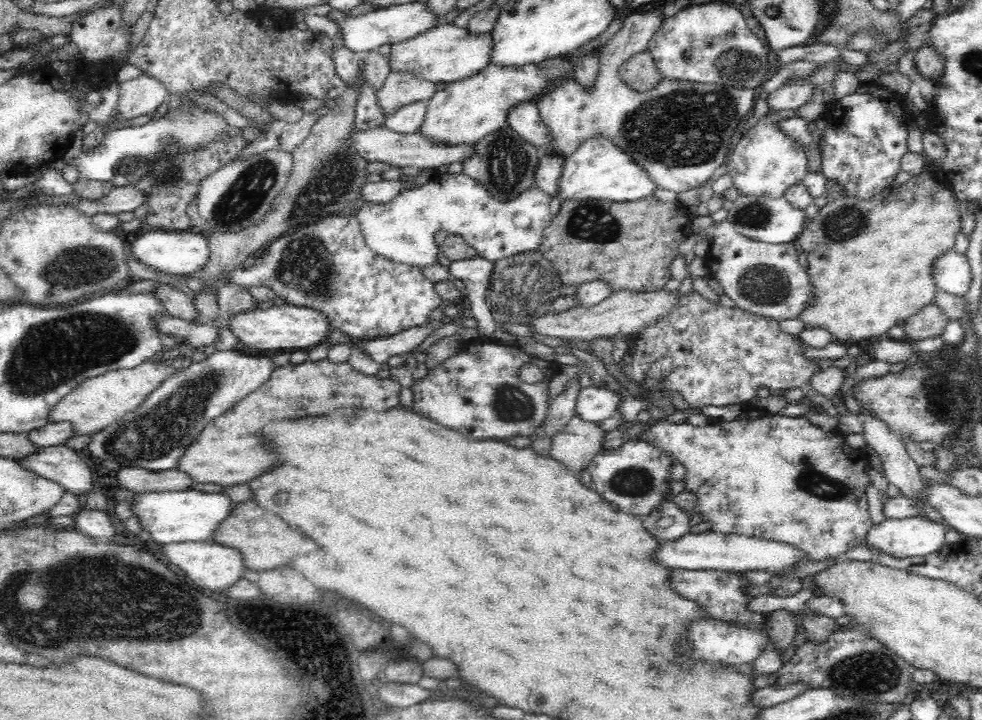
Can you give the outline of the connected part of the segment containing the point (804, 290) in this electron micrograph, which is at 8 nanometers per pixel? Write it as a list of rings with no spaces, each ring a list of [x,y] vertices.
[[[726,218],[714,223],[710,229],[710,243],[703,262],[709,275],[736,307],[777,321],[794,319],[812,292],[806,269],[796,259],[798,249],[793,243],[768,244],[750,240],[738,234]]]

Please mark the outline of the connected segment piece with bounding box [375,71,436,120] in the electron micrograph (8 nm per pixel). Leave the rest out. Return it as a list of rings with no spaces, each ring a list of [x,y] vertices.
[[[410,71],[389,72],[383,85],[375,90],[375,101],[384,120],[403,106],[416,101],[428,102],[435,93],[435,84],[416,77]]]

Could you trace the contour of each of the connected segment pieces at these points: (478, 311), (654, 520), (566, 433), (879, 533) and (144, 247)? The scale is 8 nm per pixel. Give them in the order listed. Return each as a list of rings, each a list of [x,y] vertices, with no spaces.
[[[478,256],[468,260],[457,260],[447,265],[449,280],[462,280],[465,289],[463,294],[470,302],[470,317],[476,320],[478,339],[491,338],[499,328],[491,309],[485,303],[485,294],[489,287],[491,262]]]
[[[674,502],[662,503],[652,512],[642,515],[642,527],[658,541],[676,540],[690,533],[689,517]]]
[[[575,415],[562,432],[554,434],[551,438],[550,457],[562,462],[570,472],[579,476],[580,472],[584,472],[600,453],[602,437],[604,431],[598,429],[598,424],[586,423]]]
[[[916,515],[904,519],[884,519],[872,526],[865,538],[865,545],[872,552],[879,552],[894,558],[907,559],[934,554],[945,544],[947,528],[943,523],[928,521]]]
[[[157,230],[138,233],[136,239],[130,244],[128,253],[131,258],[138,260],[140,264],[170,275],[192,275],[209,260],[206,233],[192,233],[189,231]]]

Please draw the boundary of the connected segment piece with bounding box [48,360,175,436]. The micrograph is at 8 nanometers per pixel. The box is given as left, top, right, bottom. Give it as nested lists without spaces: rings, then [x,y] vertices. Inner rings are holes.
[[[160,360],[141,362],[134,368],[116,369],[92,378],[87,378],[74,390],[68,392],[49,414],[48,424],[70,423],[72,433],[78,436],[94,434],[118,421],[122,416],[138,409],[142,402],[174,374],[175,368]]]

